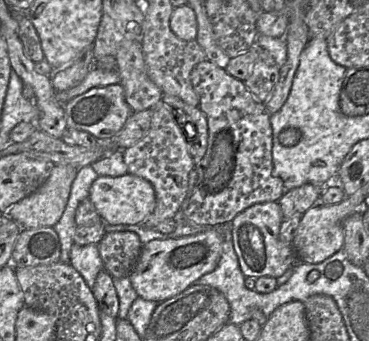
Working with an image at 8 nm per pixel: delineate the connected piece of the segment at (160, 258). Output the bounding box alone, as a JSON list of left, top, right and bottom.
[129,229,223,302]

